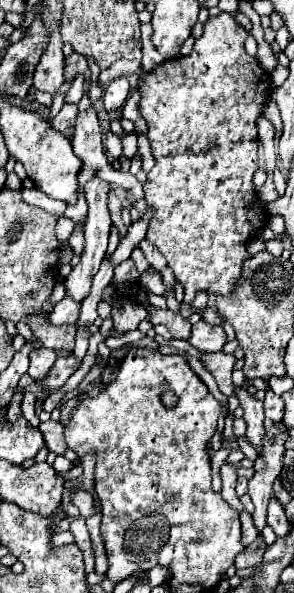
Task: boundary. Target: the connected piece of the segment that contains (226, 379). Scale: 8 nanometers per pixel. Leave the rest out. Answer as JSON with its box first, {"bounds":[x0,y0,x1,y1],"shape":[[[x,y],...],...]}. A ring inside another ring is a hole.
{"bounds":[202,352,236,396],"shape":[[[216,352],[216,354],[204,354],[202,364],[212,372],[212,376],[216,378],[218,388],[226,394],[226,396],[236,396],[234,392],[234,384],[232,384],[232,370],[236,364],[236,358],[224,352]]]}

